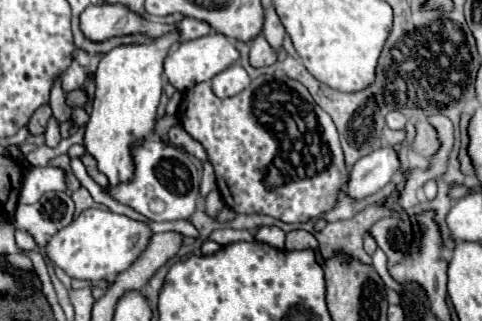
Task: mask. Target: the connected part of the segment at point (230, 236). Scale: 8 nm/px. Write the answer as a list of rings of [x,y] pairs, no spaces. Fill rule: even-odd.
[[[232,228],[218,229],[211,233],[208,240],[217,242],[224,246],[236,241],[255,241],[254,235],[247,230],[235,230]]]

